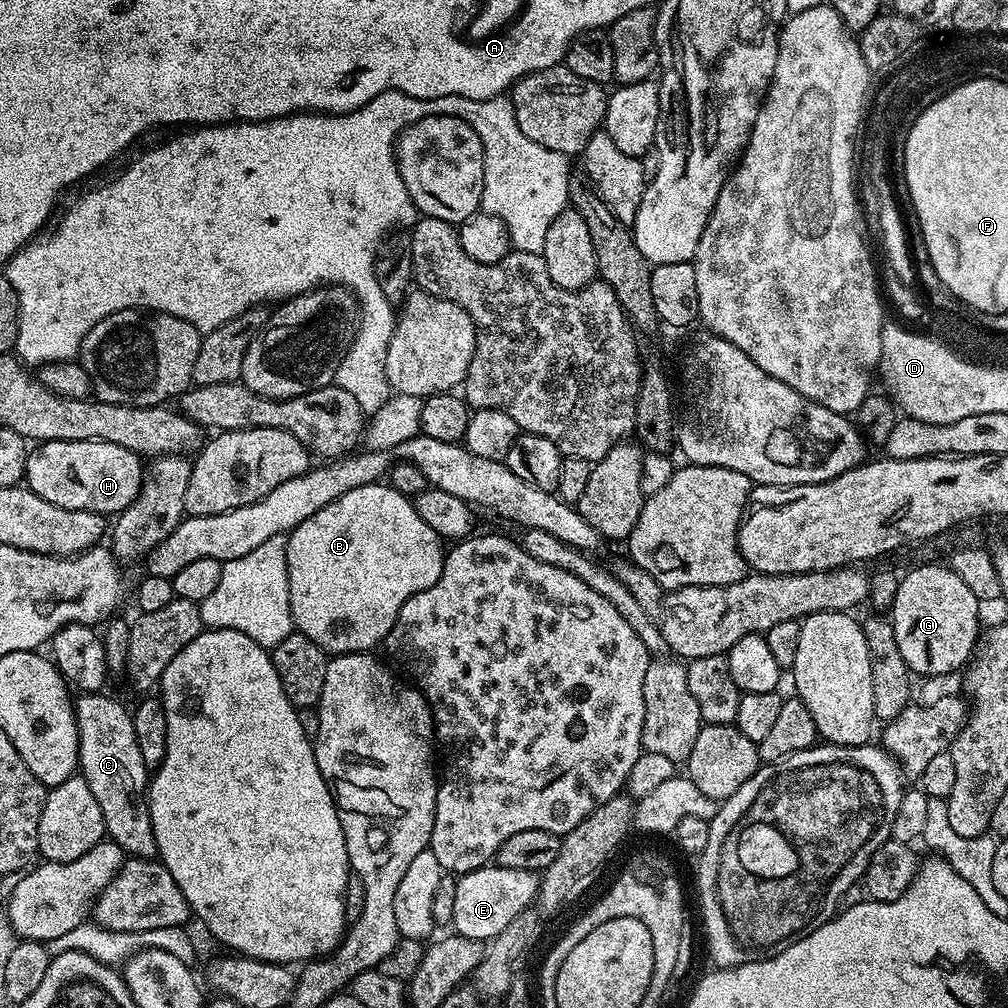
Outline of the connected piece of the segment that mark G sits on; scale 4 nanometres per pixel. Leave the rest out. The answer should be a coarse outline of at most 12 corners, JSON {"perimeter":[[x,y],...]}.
{"perimeter":[[958,574],[901,575],[890,609],[917,677],[971,661],[981,601]]}

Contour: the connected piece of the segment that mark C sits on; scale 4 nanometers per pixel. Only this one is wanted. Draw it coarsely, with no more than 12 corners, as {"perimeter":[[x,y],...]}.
{"perimeter":[[75,697],[78,772],[107,839],[156,856],[132,712]]}

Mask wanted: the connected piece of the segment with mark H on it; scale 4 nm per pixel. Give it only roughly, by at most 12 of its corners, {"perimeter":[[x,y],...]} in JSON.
{"perimeter":[[46,440],[23,483],[66,510],[119,514],[146,464],[126,446]]}

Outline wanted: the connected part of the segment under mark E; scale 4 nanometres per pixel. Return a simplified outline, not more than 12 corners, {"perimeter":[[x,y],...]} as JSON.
{"perimeter":[[485,866],[456,880],[455,935],[492,941],[533,907],[535,872]]}

